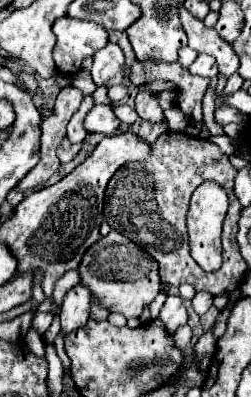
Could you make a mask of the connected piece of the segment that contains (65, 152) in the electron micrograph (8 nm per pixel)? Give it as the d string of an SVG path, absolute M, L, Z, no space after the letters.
M64 137L62 143L60 143L60 147L58 147L58 159L60 159L60 163L72 161L78 151L80 151L80 145L74 145L74 143L70 143L70 141Z

